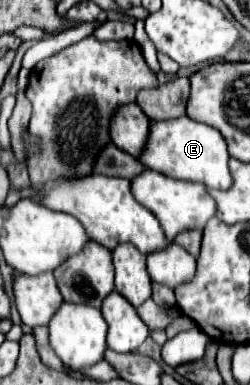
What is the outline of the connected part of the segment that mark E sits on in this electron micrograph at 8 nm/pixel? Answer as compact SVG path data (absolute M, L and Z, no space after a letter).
M188 116L170 118L170 120L150 120L148 140L140 152L140 162L156 172L162 172L170 178L182 178L200 182L210 188L228 190L232 186L232 176L228 172L228 146L220 132L212 126L196 122Z

